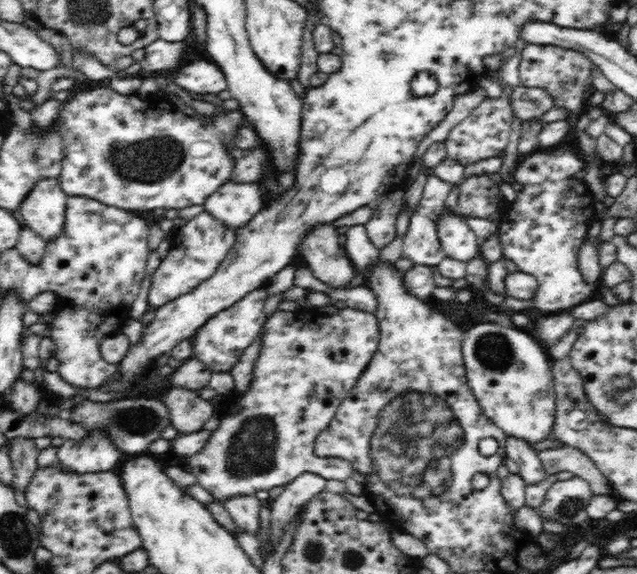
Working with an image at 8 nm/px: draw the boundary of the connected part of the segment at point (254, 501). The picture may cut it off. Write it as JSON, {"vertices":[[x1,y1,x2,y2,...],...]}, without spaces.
{"vertices":[[232,495,223,503,239,529,256,536,260,527,261,501,255,495]]}

